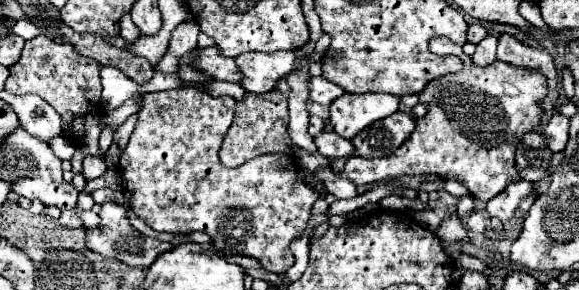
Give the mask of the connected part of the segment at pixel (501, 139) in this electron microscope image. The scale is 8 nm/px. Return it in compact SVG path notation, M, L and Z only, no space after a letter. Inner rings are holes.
M445 37L431 39L429 49L437 55L459 57L463 69L431 81L419 93L419 101L427 105L427 115L417 119L415 131L393 155L381 159L351 157L339 175L351 179L355 185L365 185L387 177L433 173L441 179L459 179L473 197L489 201L511 181L519 179L515 143L525 131L533 131L539 125L539 101L547 95L547 81L537 71L519 69L503 61L477 67L459 45Z

